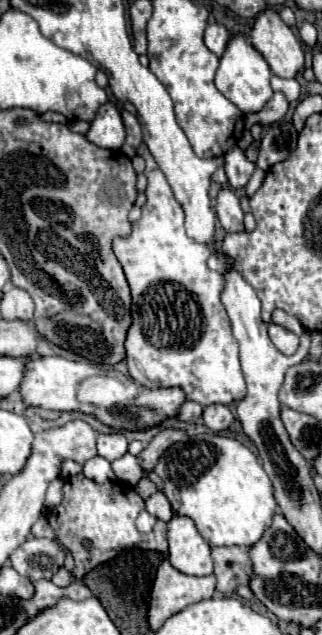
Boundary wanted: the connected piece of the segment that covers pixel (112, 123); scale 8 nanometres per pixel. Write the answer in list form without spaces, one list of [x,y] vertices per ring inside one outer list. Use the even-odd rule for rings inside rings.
[[[108,101],[104,105],[100,105],[90,131],[86,133],[86,139],[98,147],[104,149],[120,149],[124,143],[124,123],[122,123],[122,111],[116,103]]]

